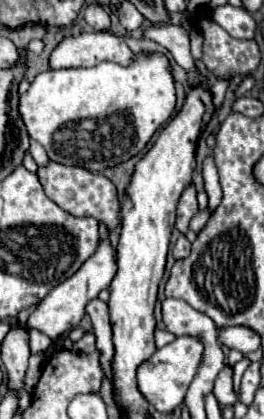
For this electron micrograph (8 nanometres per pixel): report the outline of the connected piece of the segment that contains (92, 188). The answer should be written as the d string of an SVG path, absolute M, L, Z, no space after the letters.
M49 161L45 167L37 169L37 177L43 185L45 195L57 203L63 211L77 215L77 217L95 217L101 223L107 223L109 229L113 229L119 223L119 199L115 185L101 173L91 173L83 167L67 167L55 161Z

